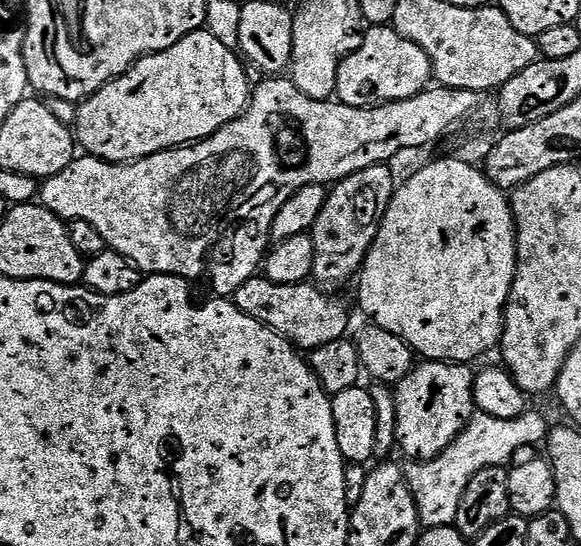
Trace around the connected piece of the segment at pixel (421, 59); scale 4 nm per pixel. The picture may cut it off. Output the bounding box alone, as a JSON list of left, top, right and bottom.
[335,25,432,107]

